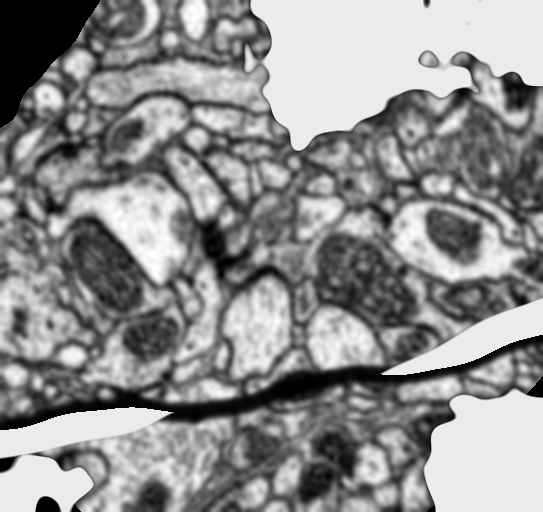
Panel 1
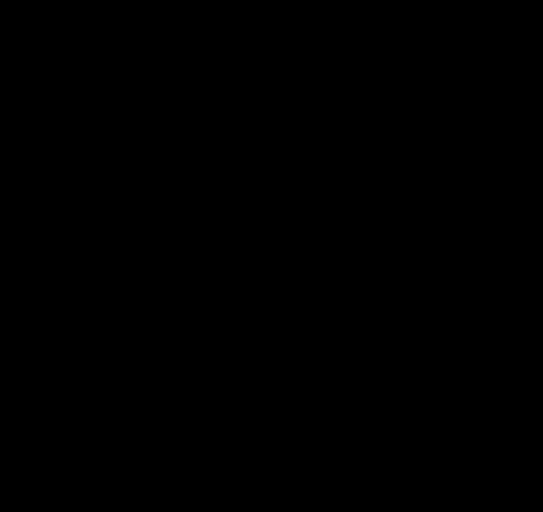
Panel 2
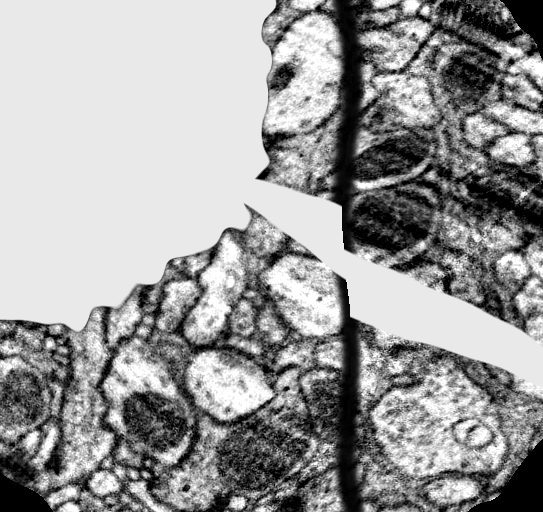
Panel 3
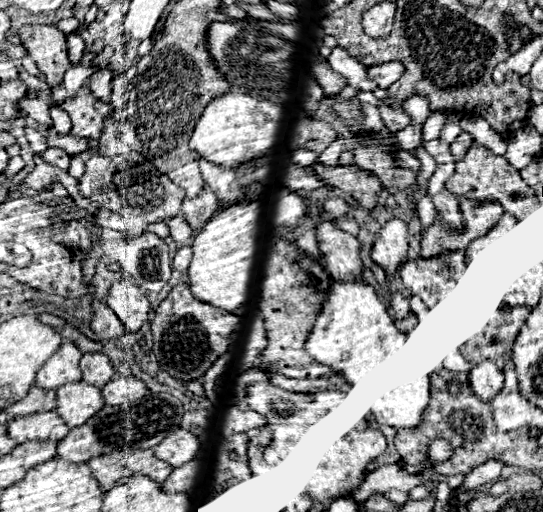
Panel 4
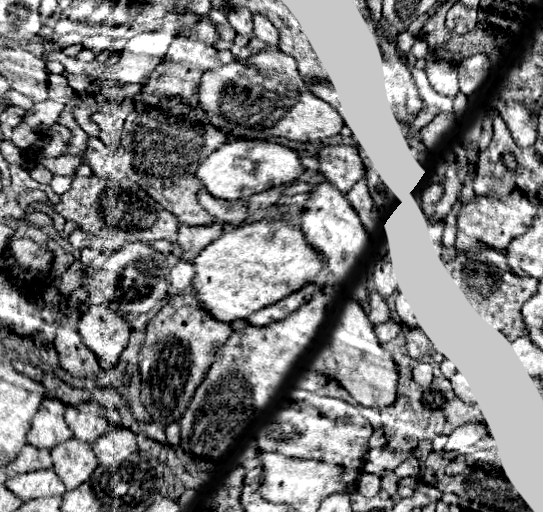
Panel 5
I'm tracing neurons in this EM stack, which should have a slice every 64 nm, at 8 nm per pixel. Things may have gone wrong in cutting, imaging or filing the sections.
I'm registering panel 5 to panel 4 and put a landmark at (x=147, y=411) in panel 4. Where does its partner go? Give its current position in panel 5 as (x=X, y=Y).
(x=131, y=478)

